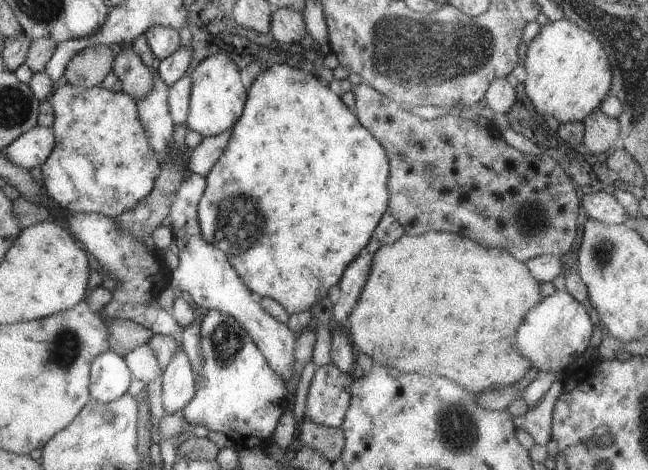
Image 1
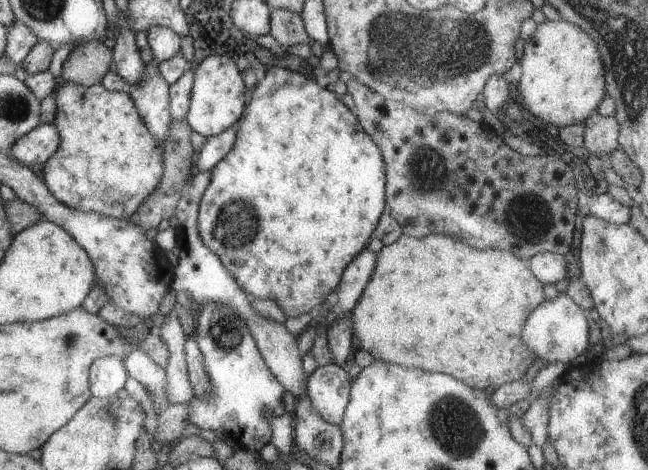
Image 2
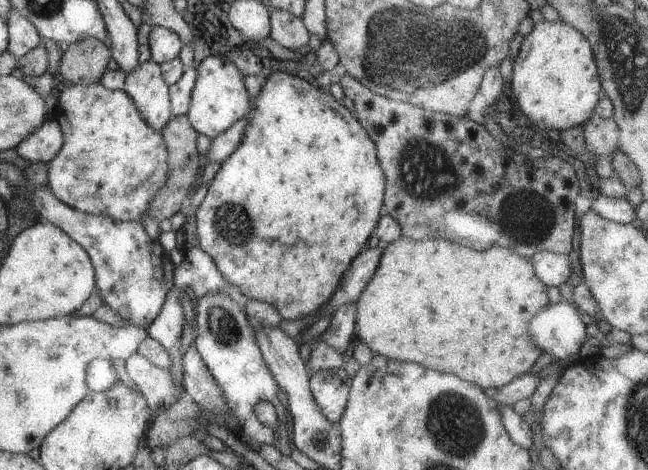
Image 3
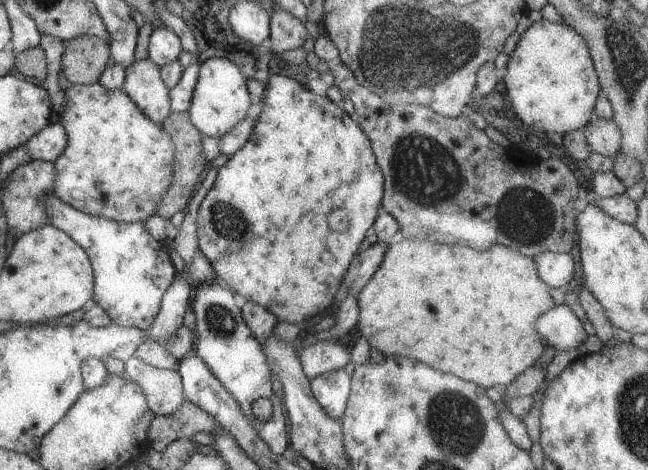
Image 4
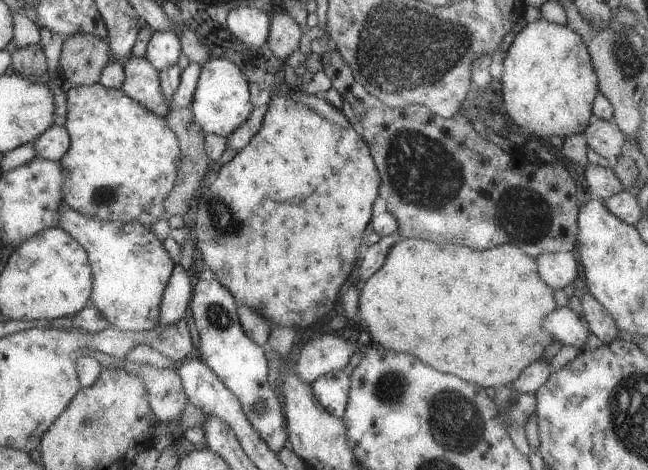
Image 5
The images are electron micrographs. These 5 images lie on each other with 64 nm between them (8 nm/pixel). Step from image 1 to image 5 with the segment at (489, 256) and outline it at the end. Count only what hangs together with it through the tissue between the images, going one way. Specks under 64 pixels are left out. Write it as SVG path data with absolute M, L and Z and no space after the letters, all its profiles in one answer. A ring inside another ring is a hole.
M406 238L390 248L390 252L386 255L380 270L372 274L359 287L360 296L356 319L364 322L364 326L368 328L368 332L372 335L372 343L384 346L386 350L411 354L414 358L418 358L418 360L428 364L428 366L438 370L438 372L456 374L458 378L483 386L490 392L495 388L513 383L530 364L540 361L545 348L554 342L542 329L541 323L551 311L558 307L554 299L555 291L540 279L535 258L523 254L522 250L512 244L504 244L479 251L460 245L438 245L432 241Z

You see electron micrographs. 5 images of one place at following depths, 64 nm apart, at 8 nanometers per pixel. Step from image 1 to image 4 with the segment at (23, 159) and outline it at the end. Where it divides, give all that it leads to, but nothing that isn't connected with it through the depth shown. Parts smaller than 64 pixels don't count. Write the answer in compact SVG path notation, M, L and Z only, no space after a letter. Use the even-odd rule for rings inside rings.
M49 123L25 144L24 149L33 161L54 163L67 146L67 135L60 123Z

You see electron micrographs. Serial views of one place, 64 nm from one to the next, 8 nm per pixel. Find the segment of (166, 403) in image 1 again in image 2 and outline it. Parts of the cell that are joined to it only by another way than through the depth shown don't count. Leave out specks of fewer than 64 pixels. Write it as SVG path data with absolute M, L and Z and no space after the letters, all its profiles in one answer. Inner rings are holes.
M173 310L166 316L167 324L160 329L151 331L151 333L158 335L161 340L164 340L169 347L169 362L164 369L167 381L165 396L169 405L189 404L195 395L193 394L184 351L185 333Z

